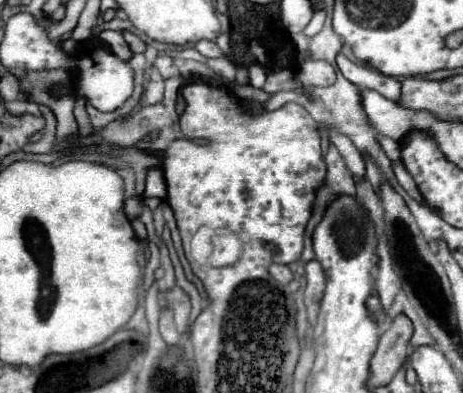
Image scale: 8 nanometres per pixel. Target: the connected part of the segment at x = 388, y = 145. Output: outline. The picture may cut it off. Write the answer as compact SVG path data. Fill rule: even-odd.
M379 137L379 139L381 139L381 149L385 151L385 155L391 161L399 161L399 143L393 139L387 139L387 137Z

